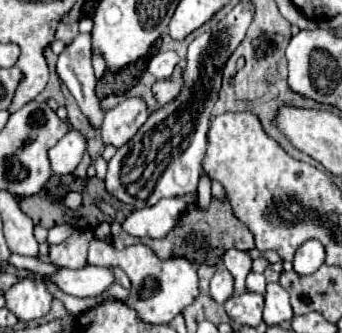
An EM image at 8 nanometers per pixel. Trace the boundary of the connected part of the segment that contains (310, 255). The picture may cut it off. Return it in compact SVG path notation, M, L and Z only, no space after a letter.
M309 239L307 243L303 243L293 259L293 267L301 275L315 273L323 263L325 263L325 247L317 239Z

